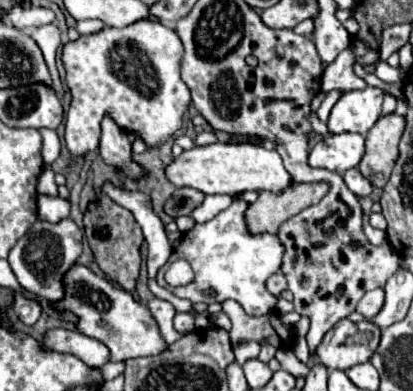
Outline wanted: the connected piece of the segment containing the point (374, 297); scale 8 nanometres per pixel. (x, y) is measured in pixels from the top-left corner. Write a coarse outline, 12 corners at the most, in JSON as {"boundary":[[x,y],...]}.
{"boundary":[[381,288],[365,292],[357,304],[367,320],[383,308]]}

